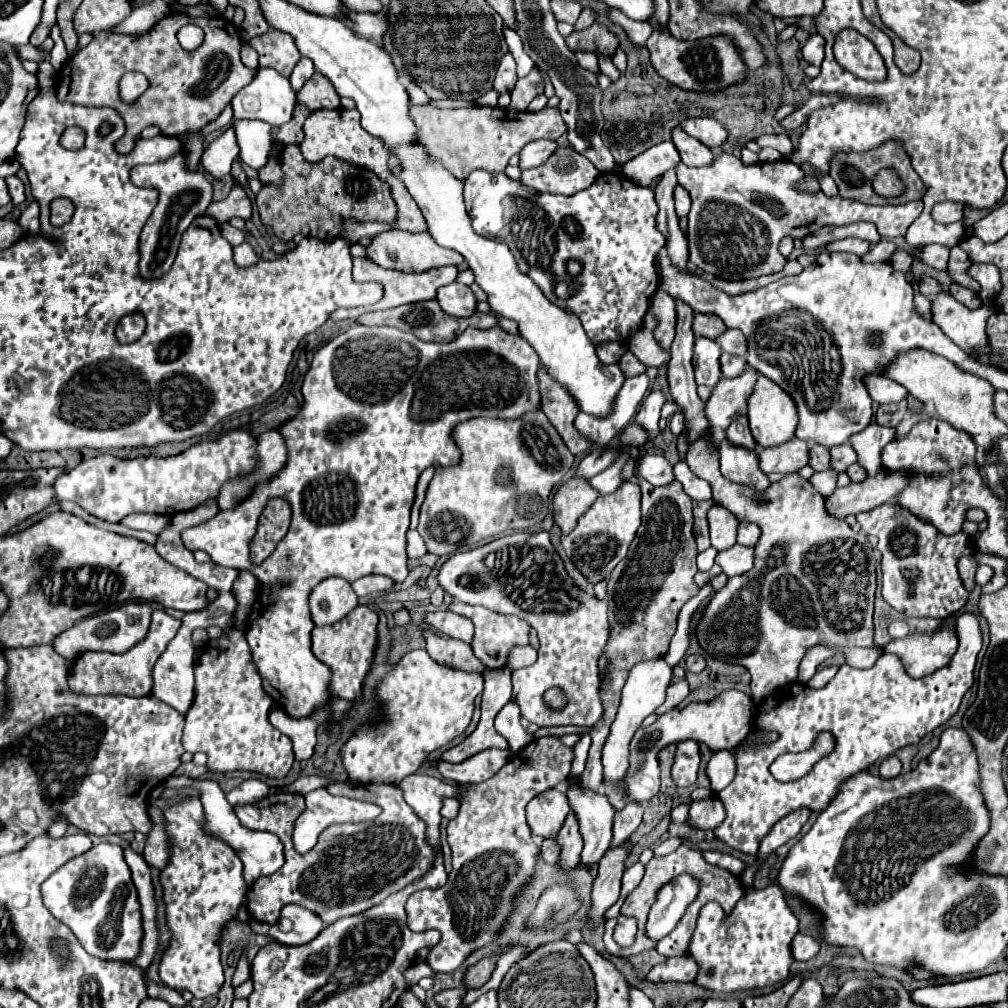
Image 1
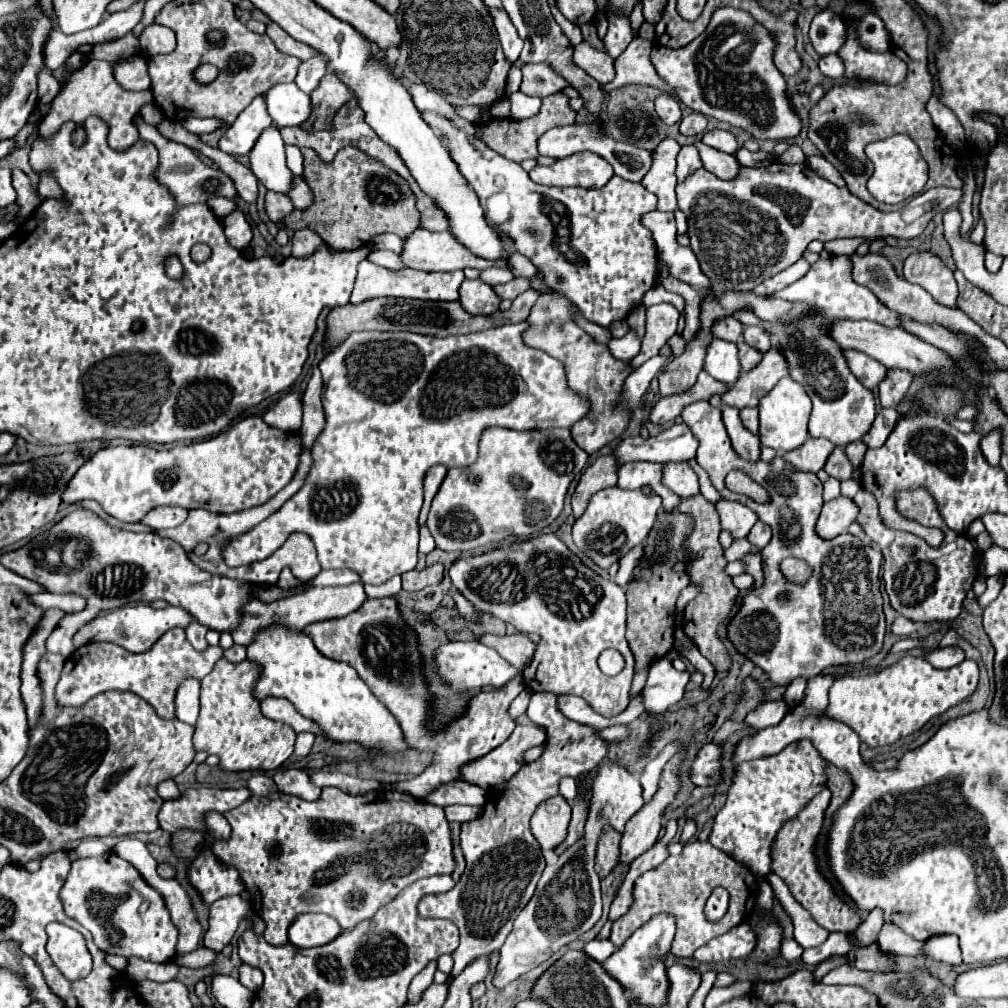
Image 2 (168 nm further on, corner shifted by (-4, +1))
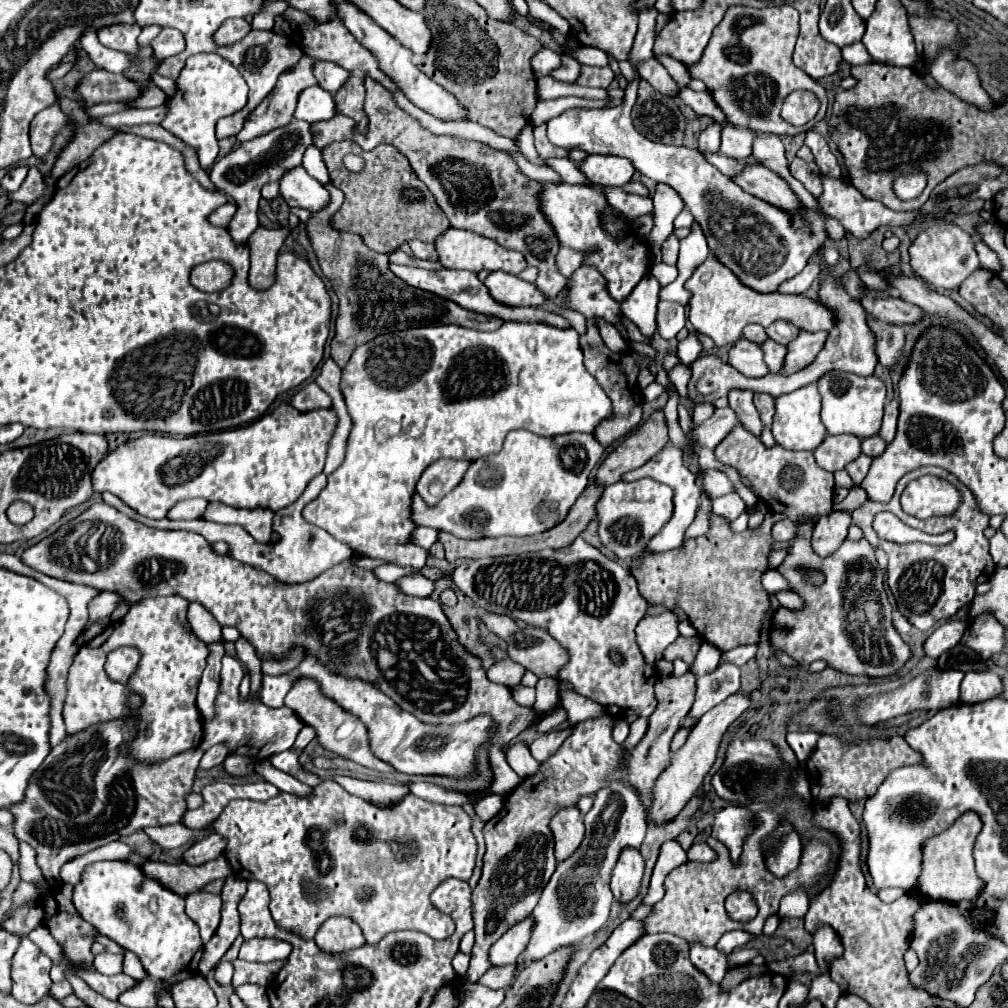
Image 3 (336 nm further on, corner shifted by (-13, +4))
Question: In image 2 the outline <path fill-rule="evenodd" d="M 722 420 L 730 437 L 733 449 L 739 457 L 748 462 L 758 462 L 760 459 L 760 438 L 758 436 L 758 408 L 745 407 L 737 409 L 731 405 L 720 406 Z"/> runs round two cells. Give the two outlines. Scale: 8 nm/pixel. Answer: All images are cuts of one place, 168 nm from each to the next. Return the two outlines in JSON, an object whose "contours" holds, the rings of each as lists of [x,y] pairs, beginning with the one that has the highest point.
{"contours":[[[[731,405],[720,406],[722,420],[730,437],[733,449],[739,457],[748,462],[758,462],[760,459],[760,438],[758,434],[751,434],[742,423],[740,409]]],[[[745,407],[740,410],[740,418],[743,425],[751,434],[758,434],[759,411],[758,408]]]]}

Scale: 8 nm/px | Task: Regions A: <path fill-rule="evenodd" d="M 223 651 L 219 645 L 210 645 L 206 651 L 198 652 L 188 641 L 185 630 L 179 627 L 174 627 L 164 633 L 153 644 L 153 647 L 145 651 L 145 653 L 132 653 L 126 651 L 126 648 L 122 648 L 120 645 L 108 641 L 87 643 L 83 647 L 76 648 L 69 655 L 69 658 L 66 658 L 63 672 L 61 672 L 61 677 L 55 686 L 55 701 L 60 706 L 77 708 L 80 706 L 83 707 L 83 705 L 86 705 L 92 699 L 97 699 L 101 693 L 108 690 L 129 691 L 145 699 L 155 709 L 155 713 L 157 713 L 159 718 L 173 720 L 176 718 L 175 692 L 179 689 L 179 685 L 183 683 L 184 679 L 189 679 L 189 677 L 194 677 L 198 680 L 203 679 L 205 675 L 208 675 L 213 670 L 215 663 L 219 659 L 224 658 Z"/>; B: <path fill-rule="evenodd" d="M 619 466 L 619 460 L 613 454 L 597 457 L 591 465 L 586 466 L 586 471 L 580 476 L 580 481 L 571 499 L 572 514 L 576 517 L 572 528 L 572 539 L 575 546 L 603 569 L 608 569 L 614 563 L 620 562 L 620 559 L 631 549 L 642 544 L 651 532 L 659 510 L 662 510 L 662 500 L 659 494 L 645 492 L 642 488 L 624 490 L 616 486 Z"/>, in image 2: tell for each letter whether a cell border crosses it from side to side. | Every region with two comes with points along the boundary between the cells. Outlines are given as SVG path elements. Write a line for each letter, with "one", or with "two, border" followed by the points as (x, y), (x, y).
A: one
B: two, border (615, 486), (608, 486), (595, 492), (588, 499), (583, 512), (576, 518)

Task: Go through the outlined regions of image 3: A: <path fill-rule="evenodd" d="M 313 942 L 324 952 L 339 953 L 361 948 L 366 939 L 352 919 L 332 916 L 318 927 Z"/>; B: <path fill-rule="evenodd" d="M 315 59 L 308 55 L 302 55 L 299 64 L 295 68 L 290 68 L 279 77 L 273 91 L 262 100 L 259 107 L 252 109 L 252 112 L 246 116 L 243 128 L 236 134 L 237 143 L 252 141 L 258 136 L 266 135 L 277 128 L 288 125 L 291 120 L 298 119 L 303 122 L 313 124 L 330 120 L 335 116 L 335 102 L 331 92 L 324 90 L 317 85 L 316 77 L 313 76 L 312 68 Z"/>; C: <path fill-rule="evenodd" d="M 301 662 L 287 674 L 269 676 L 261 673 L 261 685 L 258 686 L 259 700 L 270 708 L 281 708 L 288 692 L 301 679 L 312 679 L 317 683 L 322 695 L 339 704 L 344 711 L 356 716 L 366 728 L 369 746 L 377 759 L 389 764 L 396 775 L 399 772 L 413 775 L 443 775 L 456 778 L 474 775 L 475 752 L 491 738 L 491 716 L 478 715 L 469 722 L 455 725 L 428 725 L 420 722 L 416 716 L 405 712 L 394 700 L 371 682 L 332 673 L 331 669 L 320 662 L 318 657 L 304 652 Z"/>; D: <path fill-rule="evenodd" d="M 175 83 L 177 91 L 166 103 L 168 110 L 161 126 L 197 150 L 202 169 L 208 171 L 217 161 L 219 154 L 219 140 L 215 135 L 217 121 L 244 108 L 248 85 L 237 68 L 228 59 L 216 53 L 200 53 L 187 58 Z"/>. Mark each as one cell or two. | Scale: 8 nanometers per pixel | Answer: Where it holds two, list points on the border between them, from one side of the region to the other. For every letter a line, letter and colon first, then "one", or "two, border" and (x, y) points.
A: one
B: two, border (316, 85), (309, 85), (296, 97), (295, 108), (292, 112), (293, 118)
C: one
D: one

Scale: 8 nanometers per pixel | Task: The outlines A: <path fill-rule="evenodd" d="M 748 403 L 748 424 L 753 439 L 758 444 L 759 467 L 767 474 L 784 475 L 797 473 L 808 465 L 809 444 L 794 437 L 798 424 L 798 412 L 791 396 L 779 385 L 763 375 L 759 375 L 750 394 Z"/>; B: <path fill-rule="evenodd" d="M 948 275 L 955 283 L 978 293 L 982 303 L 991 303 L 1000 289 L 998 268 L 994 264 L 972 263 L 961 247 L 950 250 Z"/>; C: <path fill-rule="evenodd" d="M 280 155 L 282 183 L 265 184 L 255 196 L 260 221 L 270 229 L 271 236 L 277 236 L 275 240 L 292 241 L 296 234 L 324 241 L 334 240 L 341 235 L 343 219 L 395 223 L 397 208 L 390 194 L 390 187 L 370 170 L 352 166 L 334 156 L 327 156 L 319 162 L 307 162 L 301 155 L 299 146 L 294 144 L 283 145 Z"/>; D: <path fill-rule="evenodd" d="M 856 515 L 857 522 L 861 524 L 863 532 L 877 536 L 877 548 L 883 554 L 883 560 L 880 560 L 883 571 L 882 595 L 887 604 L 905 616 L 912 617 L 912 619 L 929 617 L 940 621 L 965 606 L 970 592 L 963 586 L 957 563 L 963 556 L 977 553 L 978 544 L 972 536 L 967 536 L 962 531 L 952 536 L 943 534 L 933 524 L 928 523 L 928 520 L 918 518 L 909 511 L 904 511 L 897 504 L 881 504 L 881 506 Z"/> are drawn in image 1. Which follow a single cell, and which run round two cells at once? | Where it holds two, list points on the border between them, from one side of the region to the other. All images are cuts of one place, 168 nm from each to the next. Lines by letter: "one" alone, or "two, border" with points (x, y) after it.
A: two, border (794, 437), (776, 445), (758, 447)
B: two, border (972, 263), (966, 272), (979, 284), (980, 290), (977, 292)
C: one
D: one

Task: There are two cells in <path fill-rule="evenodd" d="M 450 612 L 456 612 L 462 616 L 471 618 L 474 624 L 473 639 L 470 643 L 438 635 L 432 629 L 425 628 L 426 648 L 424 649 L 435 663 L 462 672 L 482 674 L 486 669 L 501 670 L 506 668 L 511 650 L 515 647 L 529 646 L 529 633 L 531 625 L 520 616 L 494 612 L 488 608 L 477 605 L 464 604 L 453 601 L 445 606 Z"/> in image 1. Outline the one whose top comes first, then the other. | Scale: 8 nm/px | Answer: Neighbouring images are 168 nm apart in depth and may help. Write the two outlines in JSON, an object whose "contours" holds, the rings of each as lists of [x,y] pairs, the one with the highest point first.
{"contours":[[[[459,601],[449,603],[445,606],[445,609],[471,618],[474,624],[473,639],[470,642],[471,649],[473,649],[474,657],[480,660],[488,670],[506,668],[511,650],[515,649],[515,647],[530,645],[529,633],[532,626],[528,625],[526,620],[523,620],[520,616],[494,612],[483,606],[464,604],[464,602]]],[[[425,628],[426,648],[424,649],[435,663],[462,672],[482,674],[486,668],[483,663],[476,659],[473,649],[468,642],[444,637]]]]}

